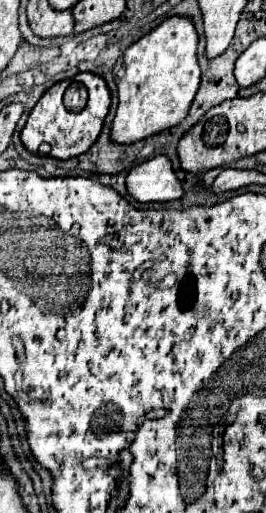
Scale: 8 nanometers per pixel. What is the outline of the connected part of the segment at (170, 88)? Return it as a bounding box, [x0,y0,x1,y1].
[111,17,201,143]

